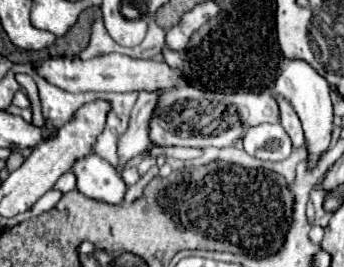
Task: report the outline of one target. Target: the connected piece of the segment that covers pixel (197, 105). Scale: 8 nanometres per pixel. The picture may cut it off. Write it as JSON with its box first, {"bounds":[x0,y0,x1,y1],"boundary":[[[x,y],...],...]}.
{"bounds":[149,83,279,147],"boundary":[[[183,83],[177,89],[169,89],[159,95],[155,111],[149,119],[149,139],[157,147],[171,147],[171,145],[177,145],[177,147],[229,147],[235,141],[243,139],[243,135],[247,133],[249,127],[259,125],[259,123],[279,123],[279,105],[269,91],[217,93],[217,91],[203,91],[203,89]]]}

